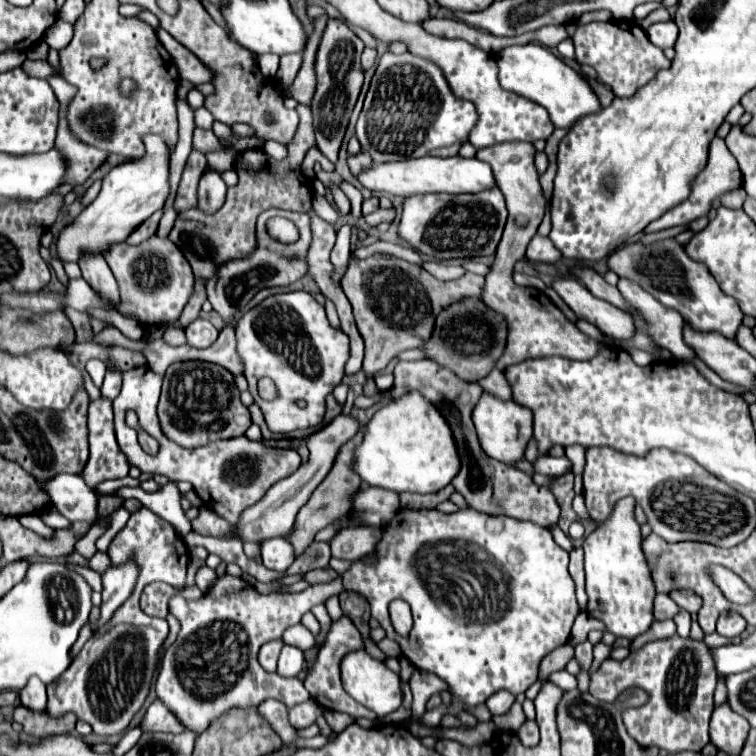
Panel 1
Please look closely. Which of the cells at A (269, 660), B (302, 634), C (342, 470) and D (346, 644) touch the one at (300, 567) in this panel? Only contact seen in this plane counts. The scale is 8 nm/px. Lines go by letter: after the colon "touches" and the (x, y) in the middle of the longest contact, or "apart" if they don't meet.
A: apart
B: apart
C: touches (306, 548)
D: apart

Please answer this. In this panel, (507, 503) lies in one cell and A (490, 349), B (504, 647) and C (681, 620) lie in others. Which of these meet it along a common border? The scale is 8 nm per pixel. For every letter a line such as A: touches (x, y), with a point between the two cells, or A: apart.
A: touches (451, 370)
B: touches (531, 522)
C: apart

